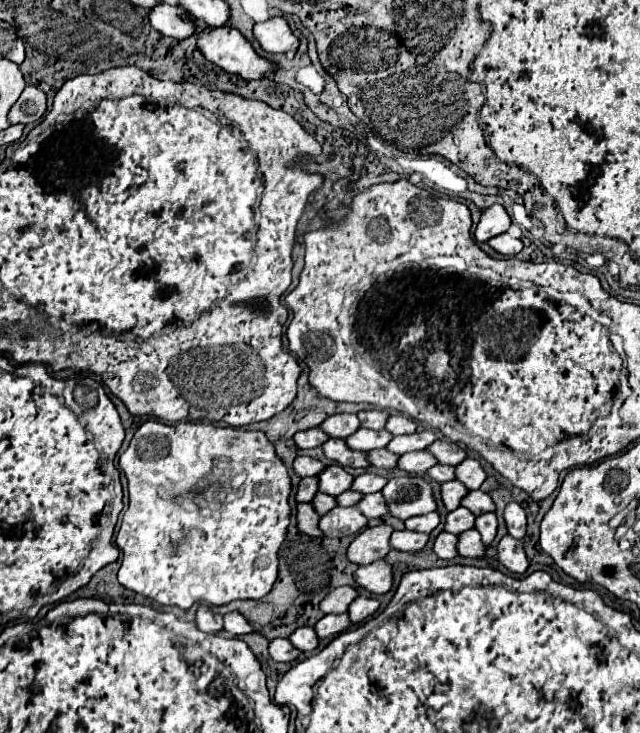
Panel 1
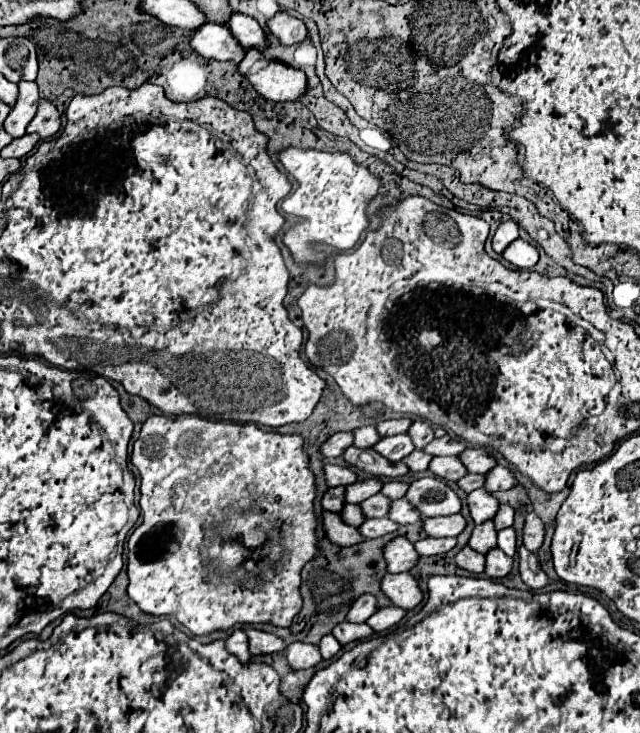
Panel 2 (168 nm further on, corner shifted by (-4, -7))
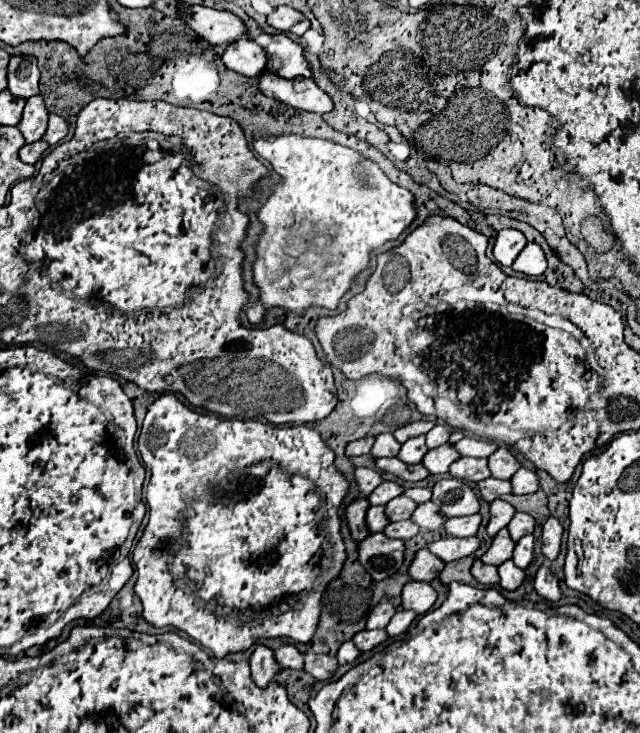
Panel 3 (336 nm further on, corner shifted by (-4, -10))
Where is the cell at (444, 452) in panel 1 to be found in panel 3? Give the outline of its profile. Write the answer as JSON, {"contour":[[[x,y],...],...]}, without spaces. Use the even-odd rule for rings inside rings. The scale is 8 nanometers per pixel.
{"contour":[[[498,448],[494,454],[488,456],[488,470],[490,470],[492,478],[508,480],[518,468],[520,468],[520,464],[508,448]]]}

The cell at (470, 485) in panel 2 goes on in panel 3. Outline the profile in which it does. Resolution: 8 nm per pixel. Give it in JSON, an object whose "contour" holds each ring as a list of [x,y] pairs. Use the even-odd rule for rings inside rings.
{"contour":[[[496,478],[480,480],[480,482],[478,482],[478,490],[480,490],[482,500],[486,500],[486,502],[492,502],[492,500],[496,500],[496,498],[512,492],[508,480],[496,480]]]}

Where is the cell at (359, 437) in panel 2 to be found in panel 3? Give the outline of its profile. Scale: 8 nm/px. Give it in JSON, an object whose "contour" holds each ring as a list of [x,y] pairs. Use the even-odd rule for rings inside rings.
{"contour":[[[380,434],[380,436],[376,436],[370,454],[374,458],[378,458],[378,456],[396,456],[398,448],[400,448],[400,442],[396,442],[392,434]]]}

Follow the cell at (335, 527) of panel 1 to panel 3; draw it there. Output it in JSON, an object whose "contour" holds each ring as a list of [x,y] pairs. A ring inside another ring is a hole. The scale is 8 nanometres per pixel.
{"contour":[[[404,520],[404,522],[390,522],[382,532],[388,536],[388,538],[400,538],[400,540],[408,540],[412,538],[420,528],[410,522],[410,520]]]}

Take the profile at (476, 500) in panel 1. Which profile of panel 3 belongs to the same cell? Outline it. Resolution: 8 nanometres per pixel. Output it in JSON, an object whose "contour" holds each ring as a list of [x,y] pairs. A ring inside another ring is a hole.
{"contour":[[[516,512],[508,524],[508,532],[510,532],[512,540],[520,540],[524,534],[532,534],[534,532],[534,518],[524,512]]]}

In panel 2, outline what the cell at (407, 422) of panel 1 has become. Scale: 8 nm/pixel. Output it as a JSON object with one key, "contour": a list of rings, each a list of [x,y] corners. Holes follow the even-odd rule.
{"contour":[[[416,419],[416,421],[412,423],[412,427],[408,429],[408,435],[412,437],[416,449],[422,449],[424,445],[428,445],[428,443],[434,439],[434,429],[432,429],[426,421]]]}

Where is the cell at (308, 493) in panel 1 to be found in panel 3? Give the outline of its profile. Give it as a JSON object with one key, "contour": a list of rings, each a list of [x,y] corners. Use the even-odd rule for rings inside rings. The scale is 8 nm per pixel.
{"contour":[[[356,498],[344,510],[344,518],[346,518],[348,530],[352,534],[352,540],[356,540],[356,542],[364,540],[368,536],[368,528],[366,528],[366,522],[364,522],[368,506],[370,504],[368,504],[366,498]]]}

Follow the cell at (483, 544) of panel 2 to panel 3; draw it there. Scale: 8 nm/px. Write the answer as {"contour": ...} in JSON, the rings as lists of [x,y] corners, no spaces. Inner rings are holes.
{"contour":[[[502,528],[502,530],[492,538],[492,544],[488,546],[486,554],[484,554],[480,560],[486,562],[486,564],[498,566],[498,564],[502,564],[504,560],[510,558],[510,552],[512,552],[512,550],[514,550],[514,542],[510,540],[508,530]]]}

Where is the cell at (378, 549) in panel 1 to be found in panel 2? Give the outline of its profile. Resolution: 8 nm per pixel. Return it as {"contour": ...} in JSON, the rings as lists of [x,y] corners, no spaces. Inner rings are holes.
{"contour":[[[396,537],[394,541],[390,541],[384,547],[384,557],[388,561],[388,573],[410,571],[420,559],[420,555],[414,549],[414,545],[404,537]]]}

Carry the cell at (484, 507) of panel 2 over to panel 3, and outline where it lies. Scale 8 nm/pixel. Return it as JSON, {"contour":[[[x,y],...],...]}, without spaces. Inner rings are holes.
{"contour":[[[496,498],[494,502],[490,502],[490,520],[486,526],[488,536],[494,536],[500,528],[504,528],[508,524],[508,520],[514,516],[514,506],[510,506],[508,502]]]}

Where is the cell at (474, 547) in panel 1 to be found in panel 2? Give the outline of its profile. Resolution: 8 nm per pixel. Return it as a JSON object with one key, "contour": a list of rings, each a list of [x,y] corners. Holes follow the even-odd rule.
{"contour":[[[492,549],[492,553],[488,551],[486,555],[486,575],[492,579],[502,579],[512,571],[512,557],[506,557],[500,553],[500,549]]]}

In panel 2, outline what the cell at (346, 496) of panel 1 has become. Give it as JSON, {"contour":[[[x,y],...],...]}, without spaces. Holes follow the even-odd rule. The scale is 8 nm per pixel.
{"contour":[[[378,493],[378,495],[362,501],[360,507],[362,507],[366,517],[386,517],[388,511],[390,511],[390,503],[392,503],[392,499],[388,499],[386,495]]]}

